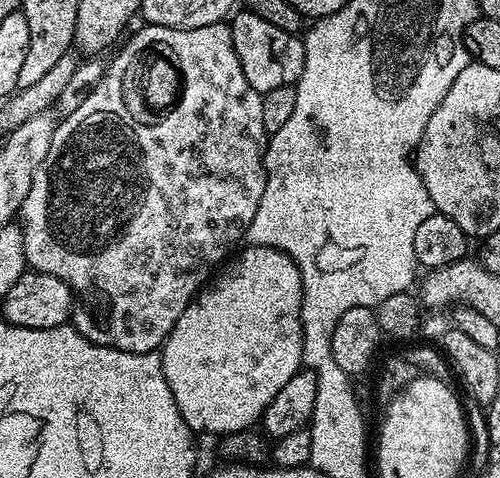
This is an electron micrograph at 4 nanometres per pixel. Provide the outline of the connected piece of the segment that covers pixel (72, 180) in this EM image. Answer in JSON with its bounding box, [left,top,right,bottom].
[19,22,267,353]

